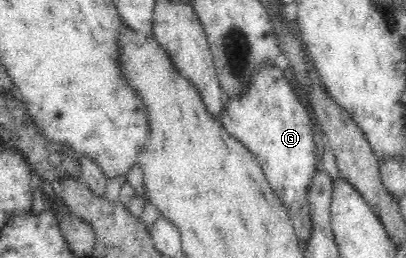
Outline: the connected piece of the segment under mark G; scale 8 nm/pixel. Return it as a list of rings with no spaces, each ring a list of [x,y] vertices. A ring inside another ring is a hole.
[[[262,65],[252,75],[245,93],[226,100],[219,121],[226,132],[242,143],[260,164],[268,185],[284,203],[297,237],[307,242],[312,232],[308,188],[318,172],[318,152],[312,139],[312,122],[284,77],[282,65]]]

